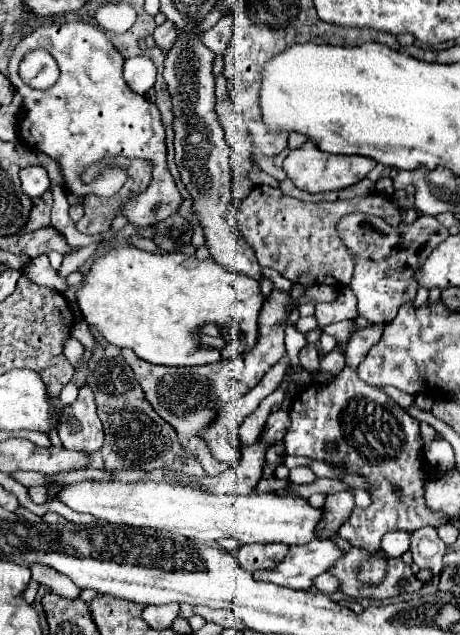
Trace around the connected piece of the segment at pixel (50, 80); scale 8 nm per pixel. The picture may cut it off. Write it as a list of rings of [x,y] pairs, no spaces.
[[[33,50],[29,52],[23,62],[21,62],[21,78],[25,84],[29,84],[31,88],[49,88],[57,82],[59,78],[59,70],[57,70],[57,62],[53,62],[51,54],[45,50]]]

